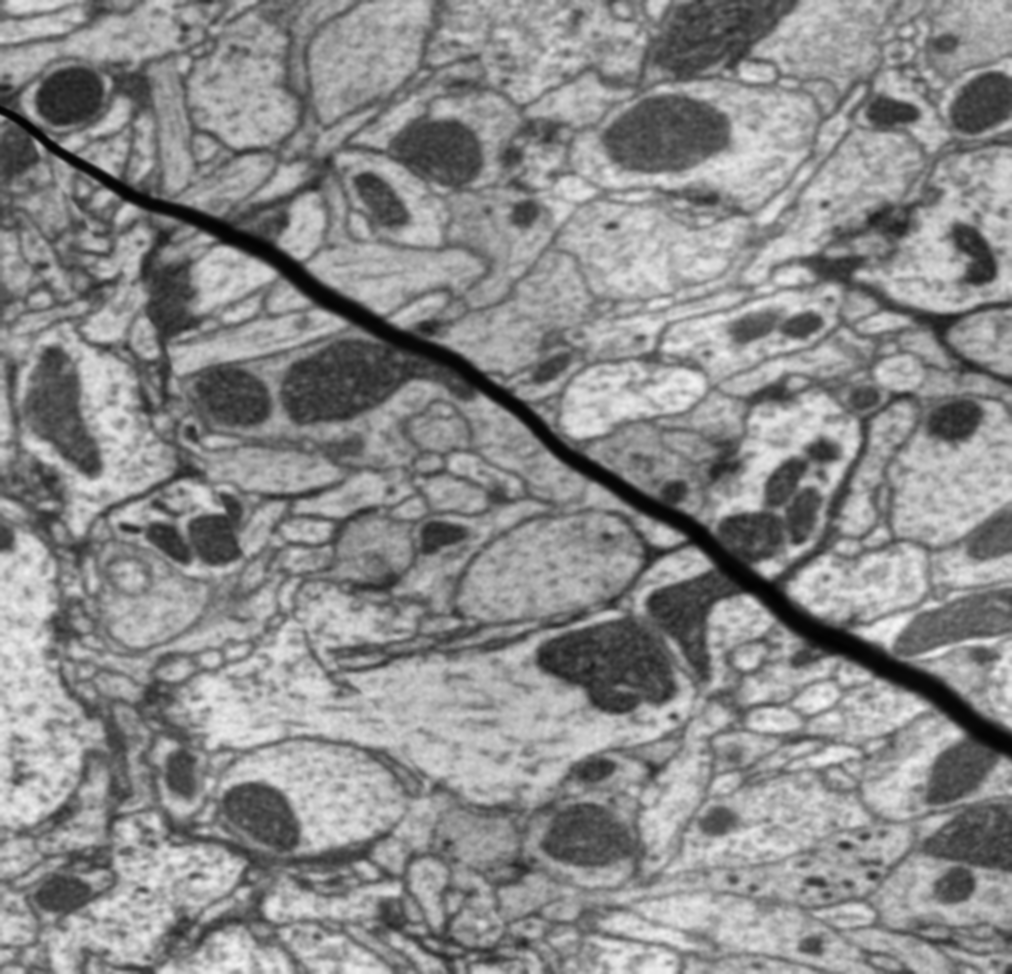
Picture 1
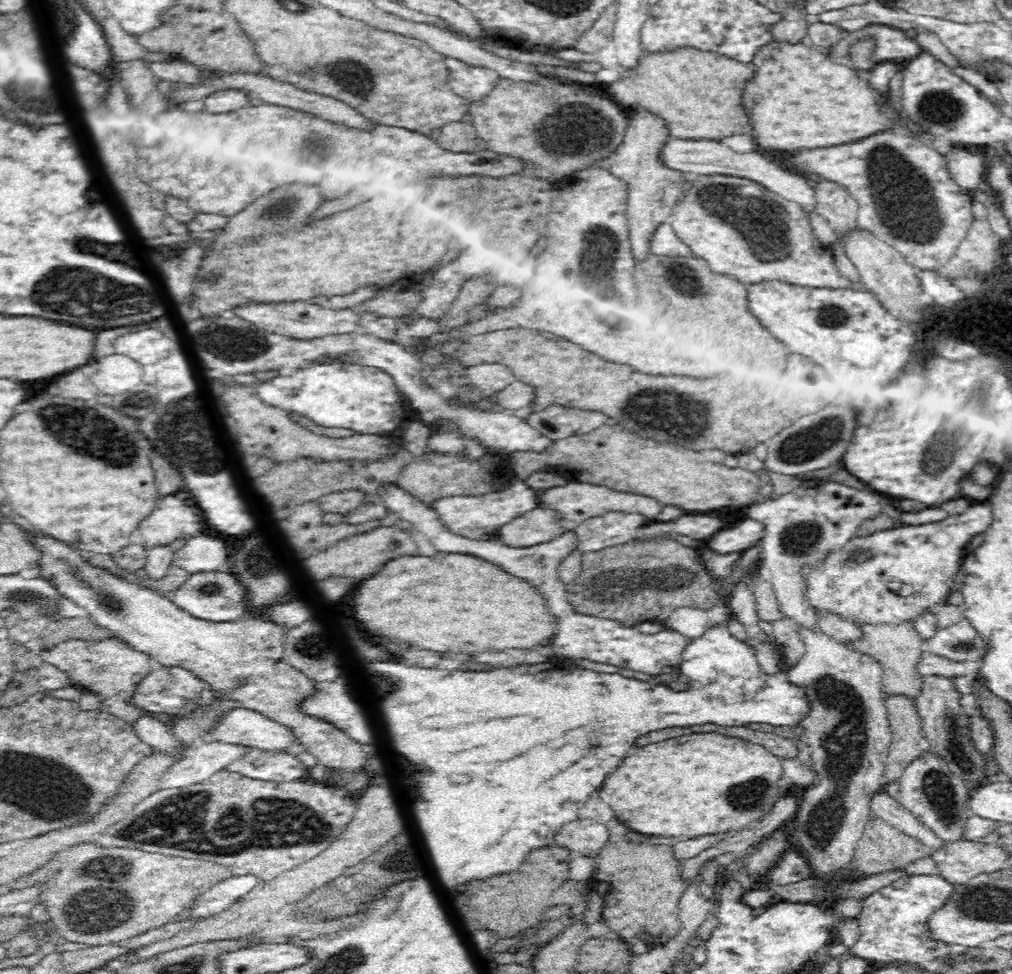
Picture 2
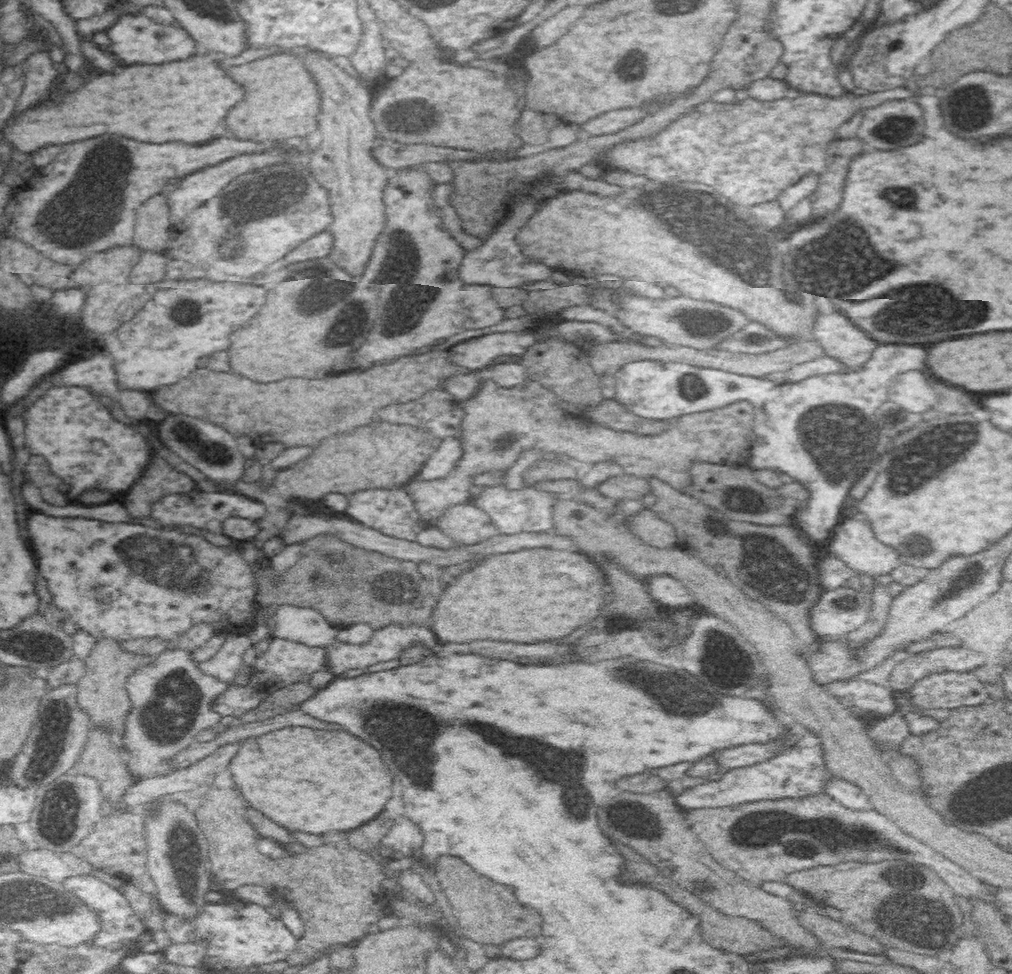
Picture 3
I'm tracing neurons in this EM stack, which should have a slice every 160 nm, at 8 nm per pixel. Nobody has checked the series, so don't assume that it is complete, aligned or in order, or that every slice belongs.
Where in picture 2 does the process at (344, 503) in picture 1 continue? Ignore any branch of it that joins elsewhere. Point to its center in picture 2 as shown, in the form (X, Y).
(574, 502)

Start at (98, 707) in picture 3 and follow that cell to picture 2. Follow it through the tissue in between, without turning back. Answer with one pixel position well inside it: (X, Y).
(897, 648)

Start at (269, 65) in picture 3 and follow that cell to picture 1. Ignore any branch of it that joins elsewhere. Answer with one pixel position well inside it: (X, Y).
(367, 55)

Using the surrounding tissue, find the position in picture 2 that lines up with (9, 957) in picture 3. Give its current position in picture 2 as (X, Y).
(1001, 956)

